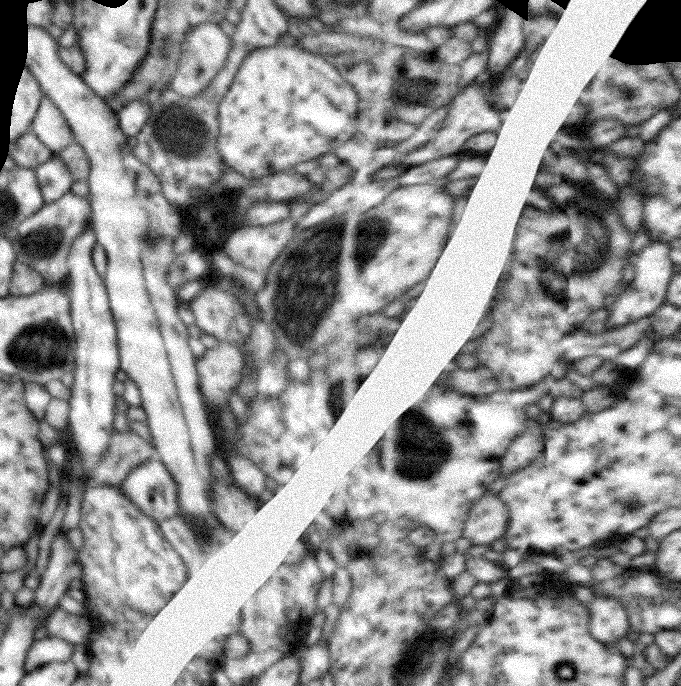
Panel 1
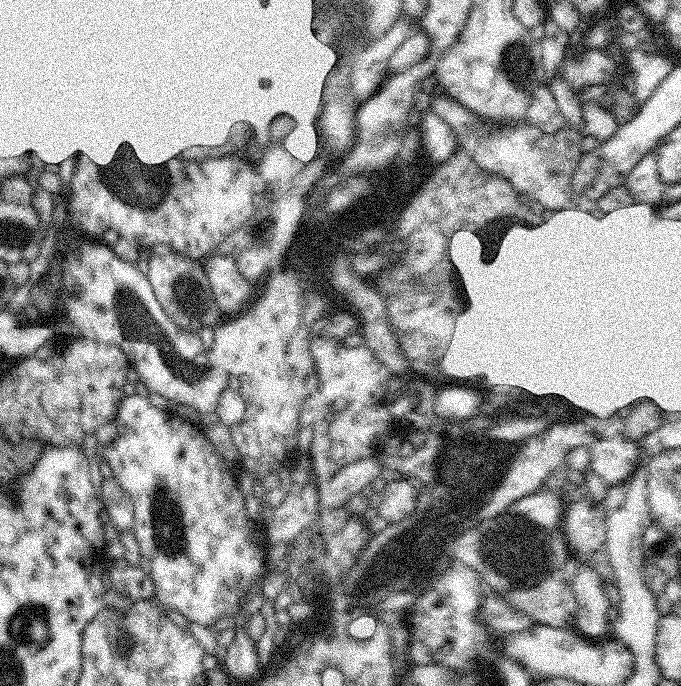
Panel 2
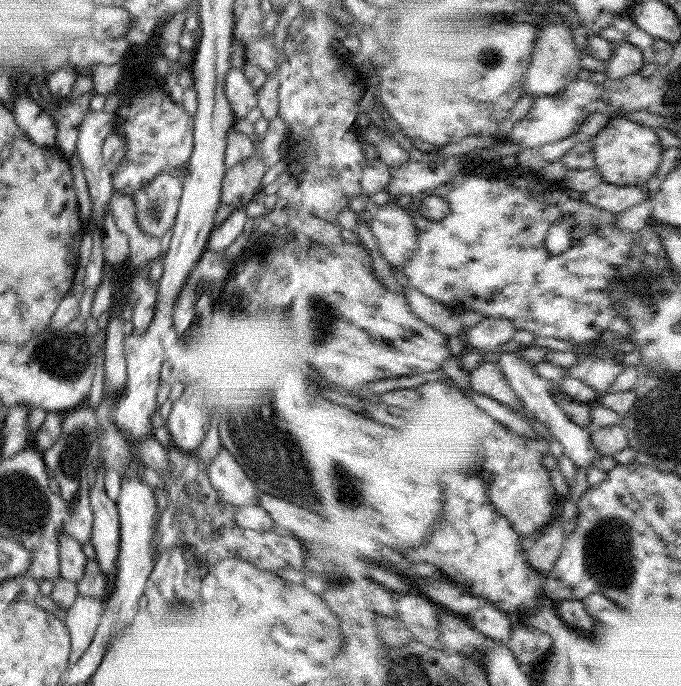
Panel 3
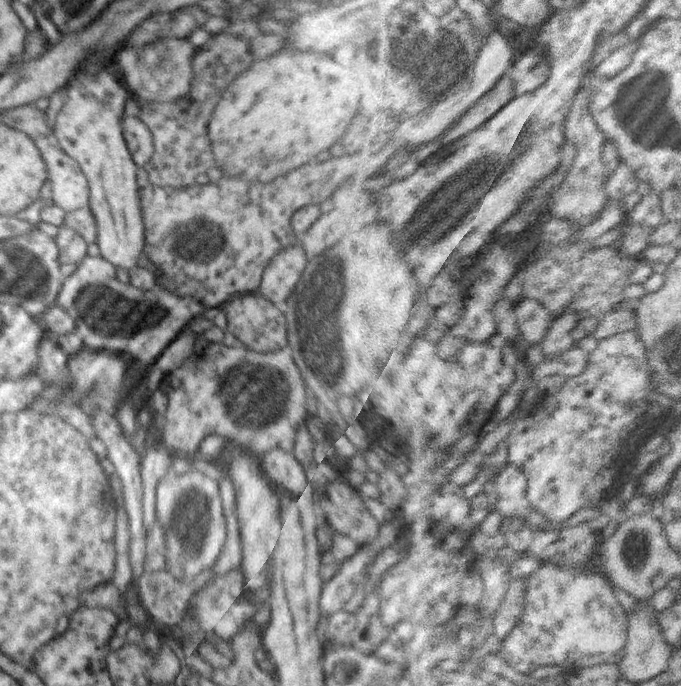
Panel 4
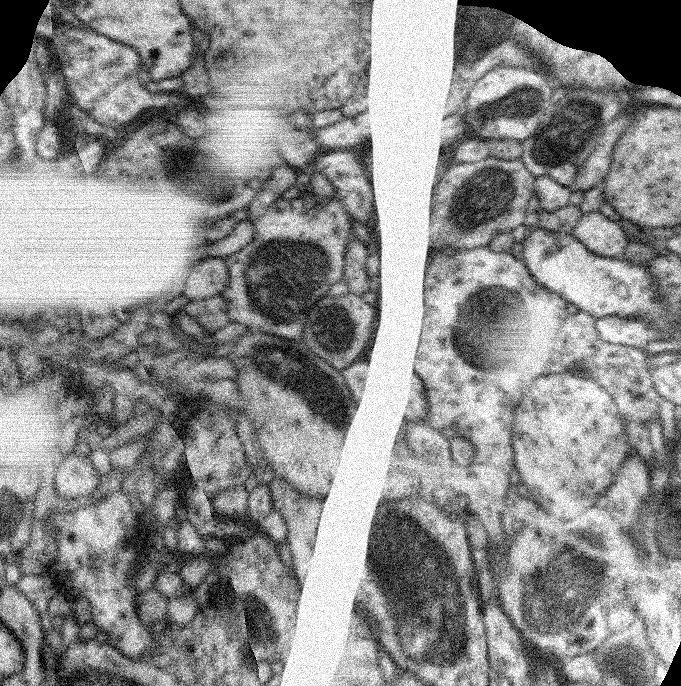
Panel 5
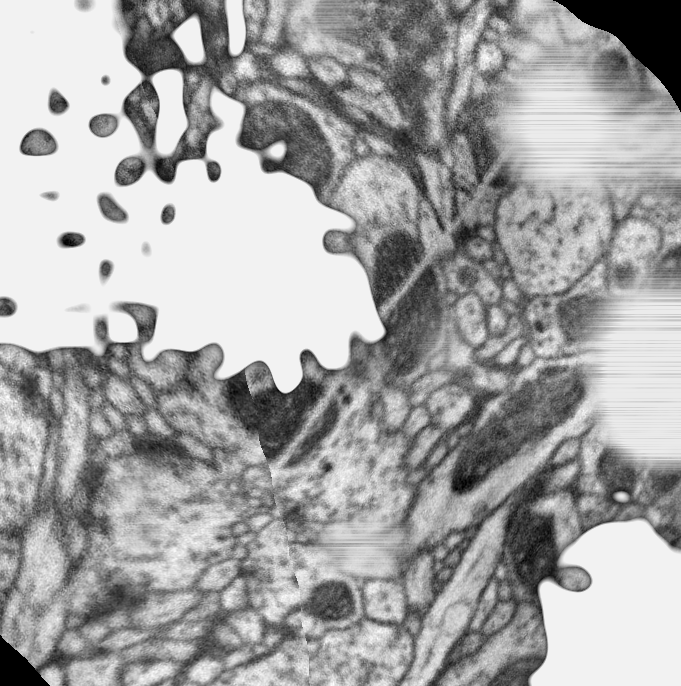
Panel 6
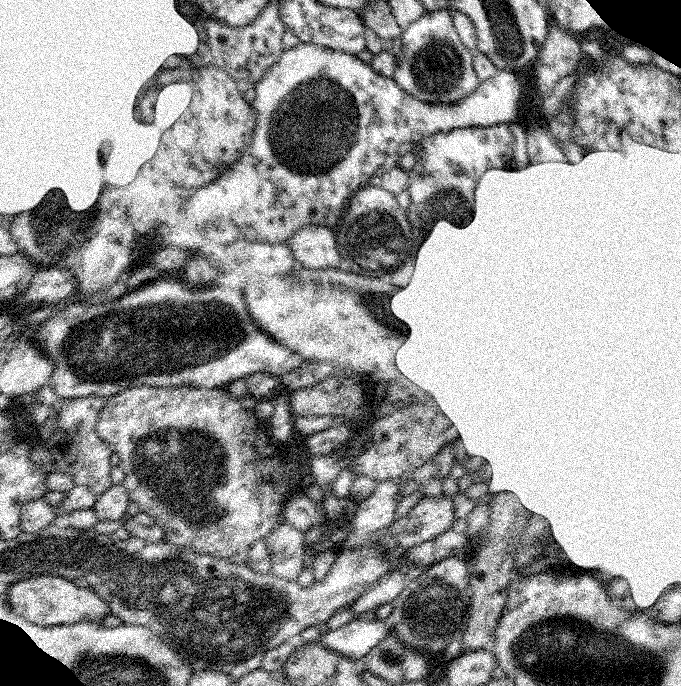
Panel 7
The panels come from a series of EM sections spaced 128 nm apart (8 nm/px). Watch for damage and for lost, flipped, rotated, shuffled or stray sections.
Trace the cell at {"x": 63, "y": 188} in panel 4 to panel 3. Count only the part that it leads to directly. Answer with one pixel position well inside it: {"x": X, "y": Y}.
{"x": 83, "y": 621}

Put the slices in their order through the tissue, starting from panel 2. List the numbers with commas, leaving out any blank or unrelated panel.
2, 7, 5, 4, 3, 1, 6

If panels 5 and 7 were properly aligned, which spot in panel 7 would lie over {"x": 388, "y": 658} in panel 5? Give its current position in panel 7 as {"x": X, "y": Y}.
{"x": 99, "y": 396}

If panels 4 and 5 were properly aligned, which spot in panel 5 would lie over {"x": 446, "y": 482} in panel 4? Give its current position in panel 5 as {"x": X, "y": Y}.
{"x": 138, "y": 423}

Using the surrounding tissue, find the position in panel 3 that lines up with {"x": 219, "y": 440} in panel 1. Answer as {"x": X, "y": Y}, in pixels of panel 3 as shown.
{"x": 202, "y": 260}

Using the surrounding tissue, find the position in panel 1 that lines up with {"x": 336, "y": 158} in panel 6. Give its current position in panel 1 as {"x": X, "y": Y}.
{"x": 532, "y": 229}

